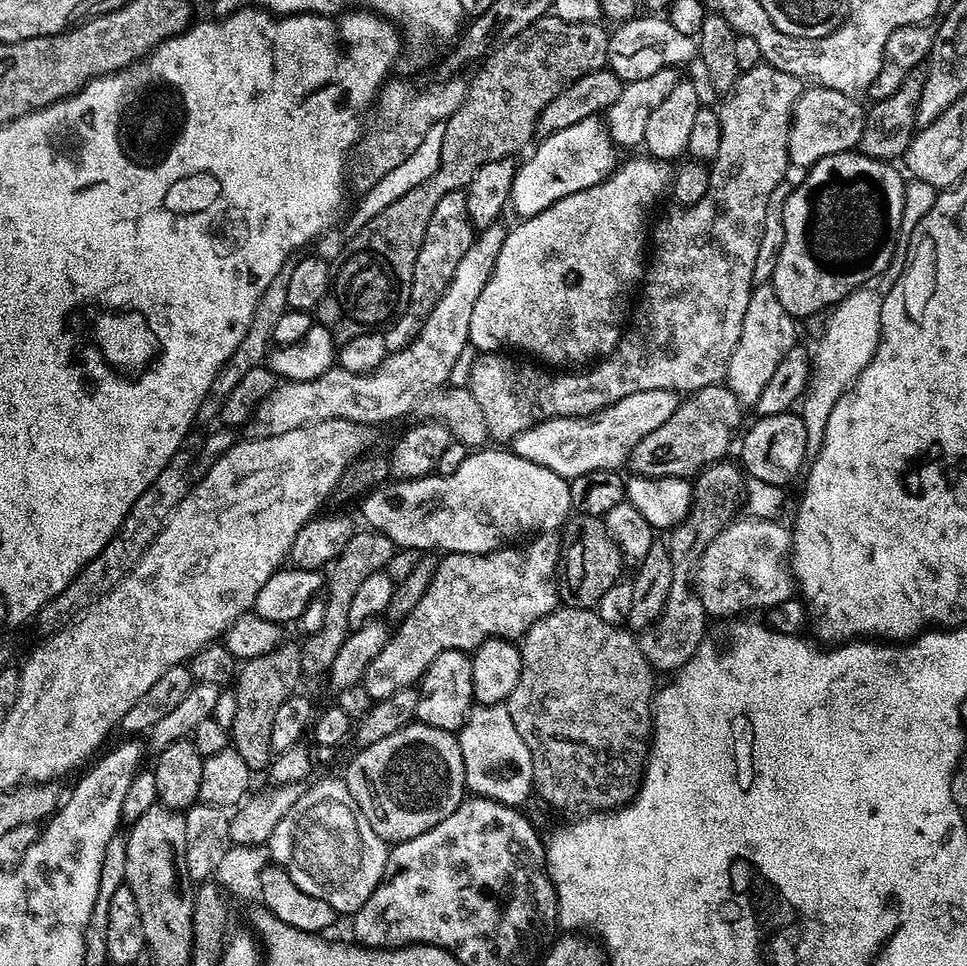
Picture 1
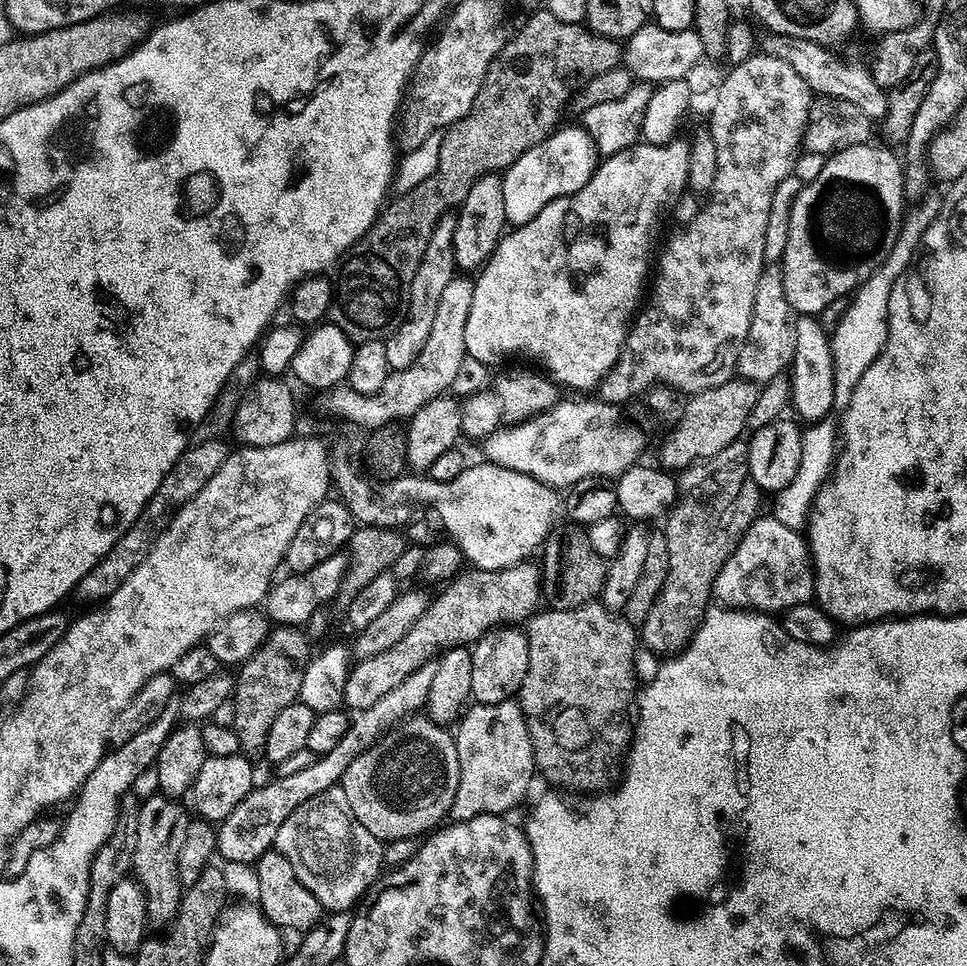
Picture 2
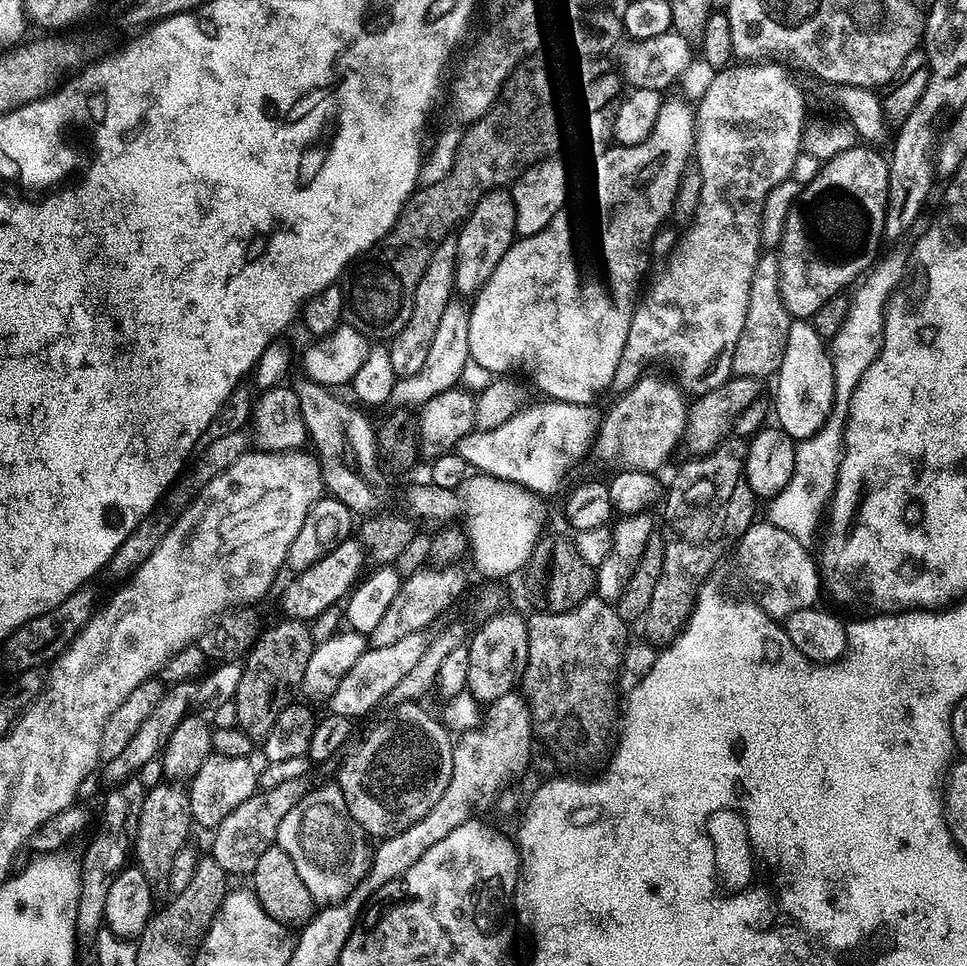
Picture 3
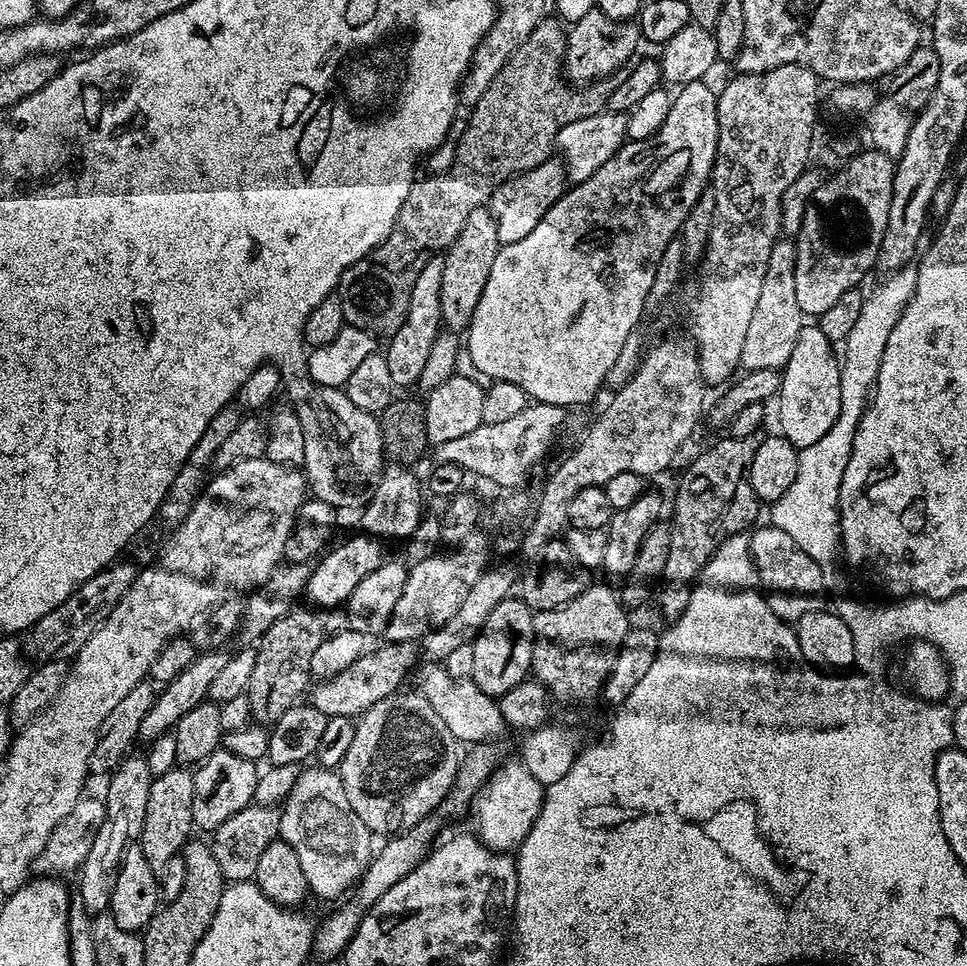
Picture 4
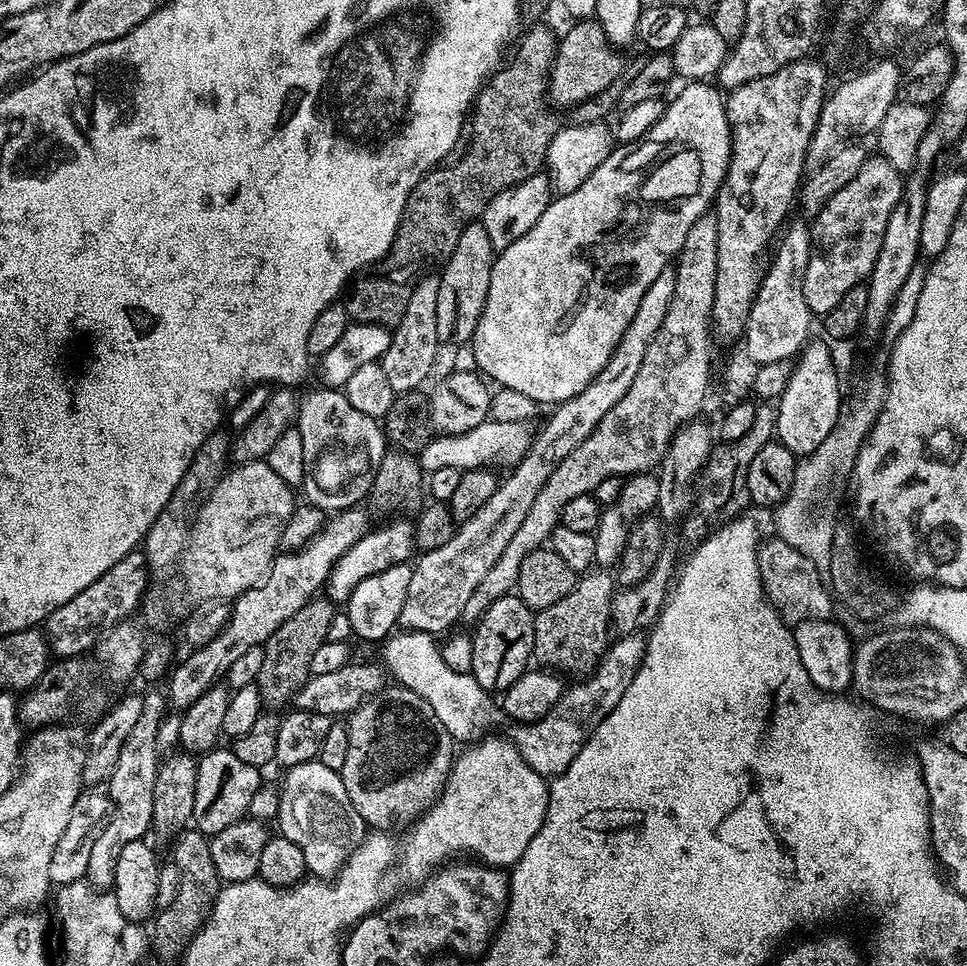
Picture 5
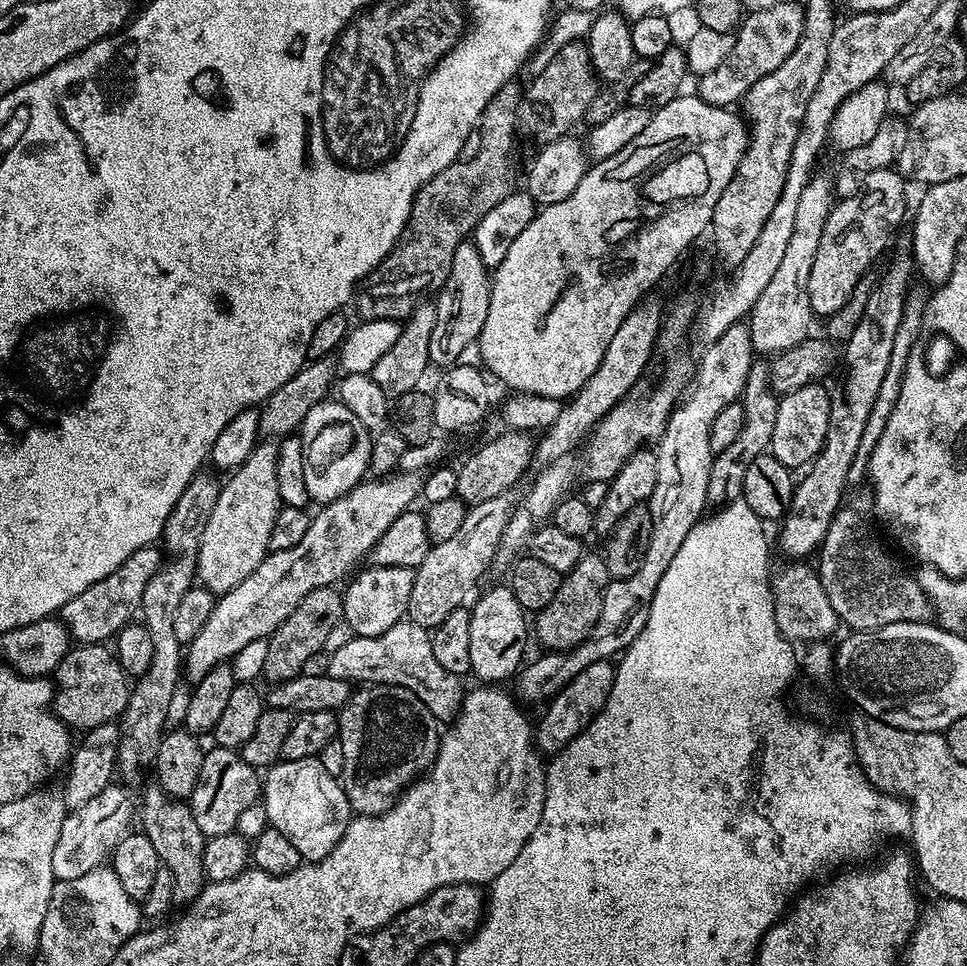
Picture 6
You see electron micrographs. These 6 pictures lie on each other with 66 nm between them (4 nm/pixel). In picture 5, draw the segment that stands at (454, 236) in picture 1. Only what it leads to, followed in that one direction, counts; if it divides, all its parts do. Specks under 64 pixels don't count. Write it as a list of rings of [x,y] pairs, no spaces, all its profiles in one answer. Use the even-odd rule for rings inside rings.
[[[425,274],[412,285],[410,298],[404,304],[402,318],[391,329],[392,341],[386,354],[379,360],[390,382],[393,393],[414,392],[432,372],[436,364],[436,351],[442,348],[438,338],[438,286],[439,275]],[[433,275],[433,276],[432,276]]]

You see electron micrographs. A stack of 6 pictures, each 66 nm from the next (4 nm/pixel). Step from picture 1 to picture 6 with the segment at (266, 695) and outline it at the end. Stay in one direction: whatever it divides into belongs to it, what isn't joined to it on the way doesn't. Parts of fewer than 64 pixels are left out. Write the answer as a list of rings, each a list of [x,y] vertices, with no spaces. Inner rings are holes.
[[[335,587],[310,590],[310,594],[306,594],[306,598],[298,602],[294,614],[290,614],[290,618],[286,618],[286,622],[282,622],[282,626],[278,626],[278,630],[272,632],[267,639],[263,679],[268,679],[268,682],[279,682],[299,676],[303,673],[309,657],[325,651],[330,630],[344,619],[344,597],[336,591]]]

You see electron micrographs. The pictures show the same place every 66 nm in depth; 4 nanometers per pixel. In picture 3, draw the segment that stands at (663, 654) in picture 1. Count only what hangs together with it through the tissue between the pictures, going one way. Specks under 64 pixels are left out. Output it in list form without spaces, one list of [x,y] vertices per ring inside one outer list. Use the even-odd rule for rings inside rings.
[[[729,438],[723,440],[712,452],[692,458],[689,464],[684,464],[677,470],[672,488],[670,484],[670,491],[662,504],[662,578],[658,578],[654,598],[650,598],[650,606],[642,621],[643,639],[647,643],[667,646],[683,632],[701,595],[700,587],[703,586],[704,579],[715,570],[716,563],[727,552],[729,555],[733,545],[757,519],[758,497],[748,485],[744,473],[747,457],[747,443],[740,438]]]

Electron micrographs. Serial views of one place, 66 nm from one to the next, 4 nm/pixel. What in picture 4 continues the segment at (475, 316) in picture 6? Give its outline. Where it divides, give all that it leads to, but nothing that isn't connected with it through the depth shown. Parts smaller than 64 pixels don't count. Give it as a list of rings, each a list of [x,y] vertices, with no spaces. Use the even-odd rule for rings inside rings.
[[[480,207],[470,214],[452,245],[446,250],[442,278],[443,327],[450,332],[463,331],[472,322],[482,290],[486,290],[486,278],[490,278],[490,266],[502,247],[497,219],[487,207]]]

